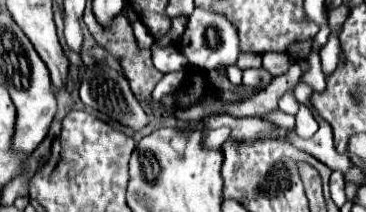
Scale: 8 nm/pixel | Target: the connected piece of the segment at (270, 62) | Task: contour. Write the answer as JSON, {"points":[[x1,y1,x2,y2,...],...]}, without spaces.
{"points":[[268,52,262,56,262,66,272,74,272,76,280,76,284,74,292,64,292,58,288,54,274,54]]}

